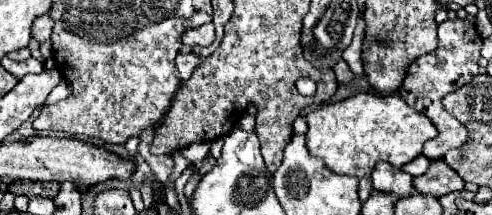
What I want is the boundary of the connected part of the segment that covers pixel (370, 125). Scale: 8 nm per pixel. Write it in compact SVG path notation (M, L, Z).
M367 92L355 94L335 104L327 104L307 114L307 148L321 158L327 168L347 176L367 176L379 160L401 168L409 160L421 156L423 144L437 136L433 122L415 112L401 96L373 96Z

